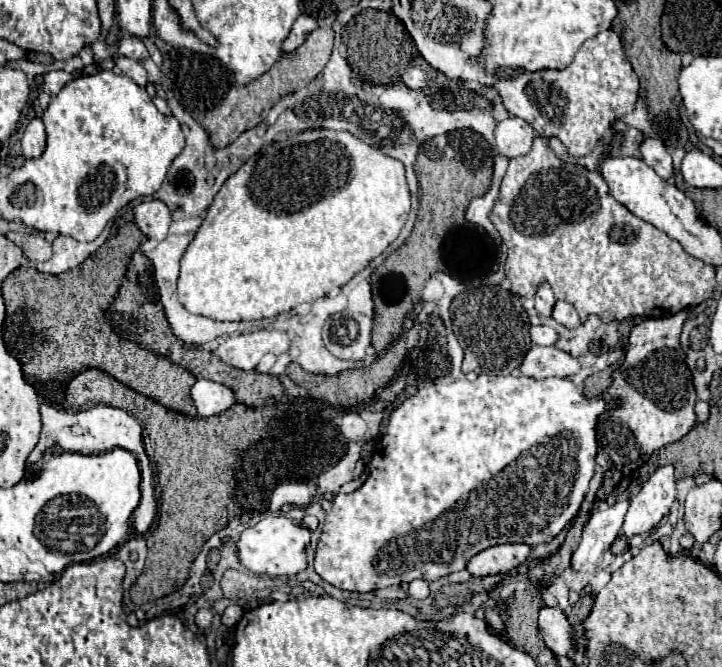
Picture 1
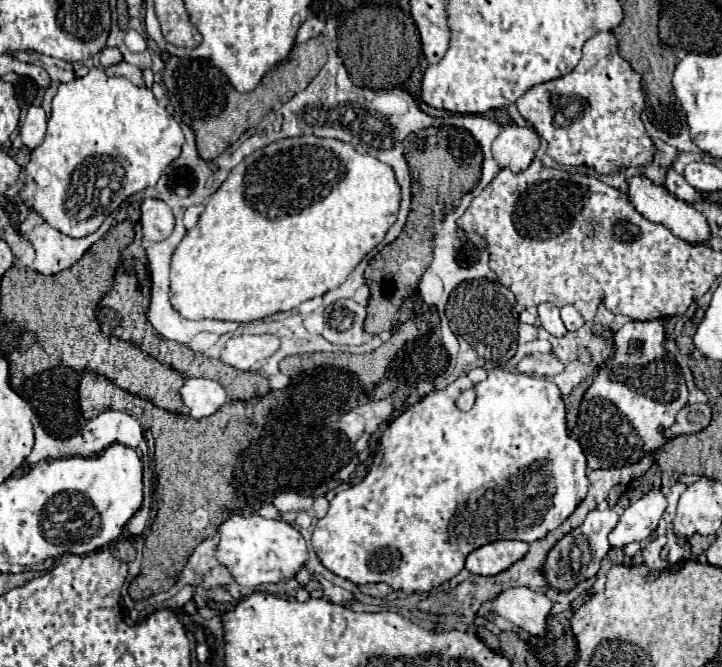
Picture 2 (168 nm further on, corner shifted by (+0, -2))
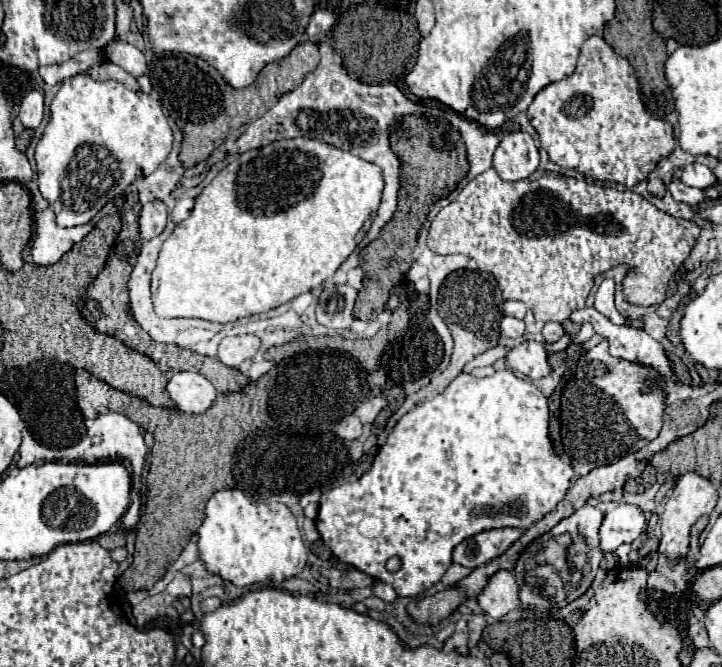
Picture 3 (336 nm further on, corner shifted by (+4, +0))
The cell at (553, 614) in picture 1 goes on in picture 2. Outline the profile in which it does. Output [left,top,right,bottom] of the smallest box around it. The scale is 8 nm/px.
[493,587,553,637]

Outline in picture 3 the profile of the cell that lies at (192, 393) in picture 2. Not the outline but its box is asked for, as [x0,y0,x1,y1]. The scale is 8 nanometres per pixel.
[165,371,217,413]

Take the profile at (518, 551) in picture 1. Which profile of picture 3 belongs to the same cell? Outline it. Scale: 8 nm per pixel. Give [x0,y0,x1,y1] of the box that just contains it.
[453,527,521,567]

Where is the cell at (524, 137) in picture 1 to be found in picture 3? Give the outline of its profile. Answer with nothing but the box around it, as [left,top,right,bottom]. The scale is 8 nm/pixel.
[493,133,539,181]

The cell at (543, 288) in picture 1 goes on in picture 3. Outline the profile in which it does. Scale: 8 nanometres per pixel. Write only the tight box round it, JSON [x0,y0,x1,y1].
[543,321,565,343]

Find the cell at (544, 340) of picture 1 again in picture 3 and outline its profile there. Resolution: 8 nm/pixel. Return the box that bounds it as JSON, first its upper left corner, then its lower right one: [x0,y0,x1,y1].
[499,317,525,339]

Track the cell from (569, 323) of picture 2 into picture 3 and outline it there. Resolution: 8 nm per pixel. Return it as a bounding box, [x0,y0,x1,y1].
[571,307,679,383]

